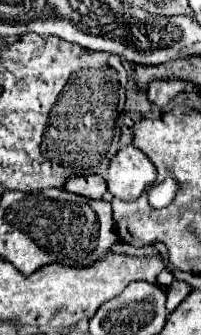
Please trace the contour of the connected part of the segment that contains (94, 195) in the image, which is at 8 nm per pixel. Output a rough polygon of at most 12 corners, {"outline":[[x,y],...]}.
{"outline":[[101,175],[73,177],[65,189],[101,199],[107,183]]}

